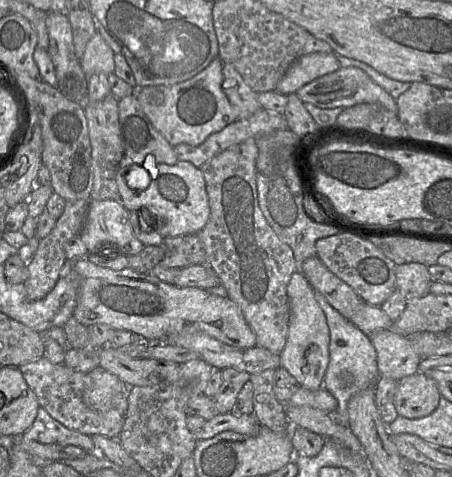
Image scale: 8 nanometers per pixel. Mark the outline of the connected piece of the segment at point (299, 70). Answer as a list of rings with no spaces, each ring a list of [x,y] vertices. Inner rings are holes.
[[[311,53],[296,59],[287,69],[274,91],[289,95],[302,86],[341,68],[335,53]]]

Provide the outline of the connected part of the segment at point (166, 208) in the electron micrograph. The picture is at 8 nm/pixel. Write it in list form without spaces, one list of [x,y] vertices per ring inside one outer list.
[[[124,154],[124,157],[119,163],[117,172],[117,185],[119,199],[115,200],[120,202],[129,212],[146,210],[150,217],[154,219],[158,218],[161,221],[159,228],[156,230],[164,239],[169,237],[178,237],[182,235],[198,234],[209,220],[210,207],[208,201],[208,195],[206,192],[205,179],[200,168],[195,165],[186,162],[179,161],[177,164],[156,164],[155,161],[144,162],[144,167],[139,168],[139,173],[134,176],[133,180],[129,182],[125,180],[125,174],[134,165],[133,161]]]

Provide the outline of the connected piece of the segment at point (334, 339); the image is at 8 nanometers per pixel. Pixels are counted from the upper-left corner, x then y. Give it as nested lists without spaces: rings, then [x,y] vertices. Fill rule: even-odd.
[[[315,292],[315,298],[325,314],[330,333],[329,363],[322,387],[338,400],[339,407],[332,416],[347,424],[347,405],[351,397],[372,385],[375,387],[375,382],[380,376],[377,368],[377,353],[368,335],[335,310],[319,292]],[[347,375],[354,377],[354,384],[351,386],[344,383],[344,376]]]

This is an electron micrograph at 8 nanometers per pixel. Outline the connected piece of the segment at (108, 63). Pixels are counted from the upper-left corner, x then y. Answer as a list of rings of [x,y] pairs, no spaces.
[[[95,33],[87,43],[79,63],[86,76],[95,73],[110,75],[115,69],[114,55],[114,51],[102,36]]]

